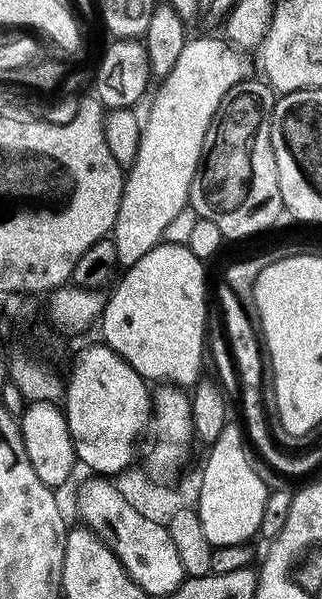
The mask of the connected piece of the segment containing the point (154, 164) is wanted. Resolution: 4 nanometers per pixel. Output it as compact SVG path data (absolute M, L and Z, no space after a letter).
M192 37L181 48L177 64L158 83L159 91L142 123L136 160L123 180L121 208L113 231L120 267L137 264L145 252L159 245L165 228L190 203L191 185L203 159L203 141L217 108L229 88L252 77L248 55L219 38Z

